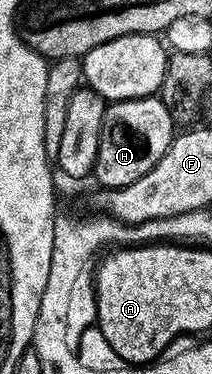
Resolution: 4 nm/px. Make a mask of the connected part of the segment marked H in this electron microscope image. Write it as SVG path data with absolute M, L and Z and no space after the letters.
M161 97L132 98L130 101L114 102L107 105L103 116L102 136L98 140L94 178L101 182L99 184L101 187L109 190L129 186L134 184L134 180L142 180L142 176L146 176L146 172L150 172L150 168L154 168L154 164L158 164L158 160L162 160L162 156L170 148L175 134L175 124Z

